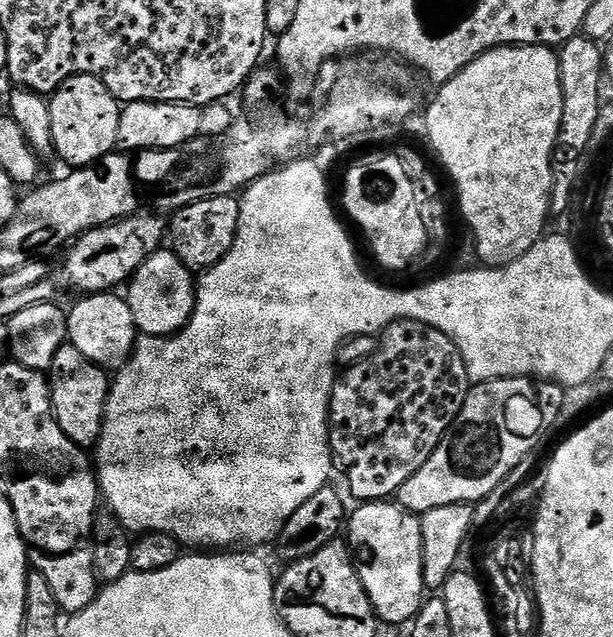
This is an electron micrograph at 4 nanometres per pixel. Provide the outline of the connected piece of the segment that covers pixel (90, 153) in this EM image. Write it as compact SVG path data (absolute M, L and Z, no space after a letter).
M75 75L67 79L50 99L50 122L54 129L54 151L69 164L69 168L91 167L103 155L117 150L120 138L118 125L122 104L93 75Z

